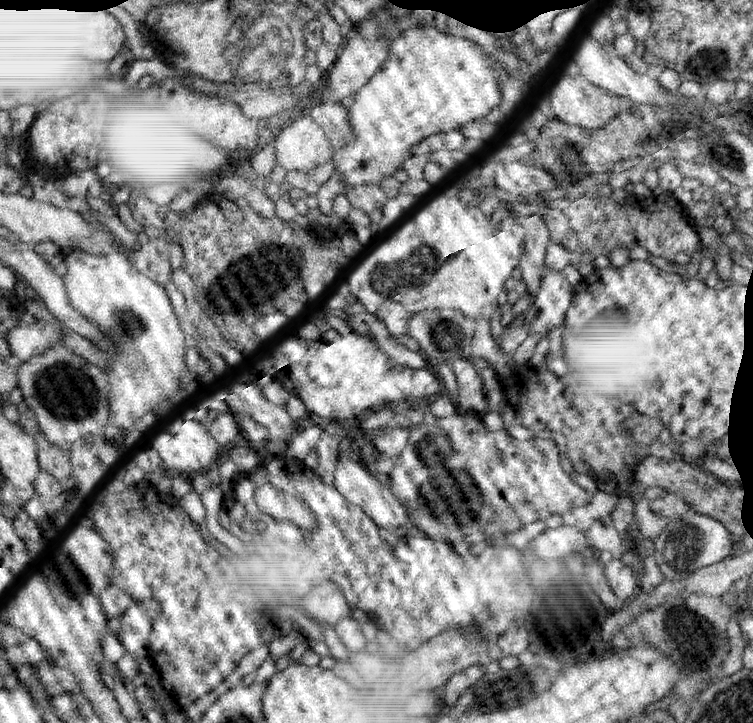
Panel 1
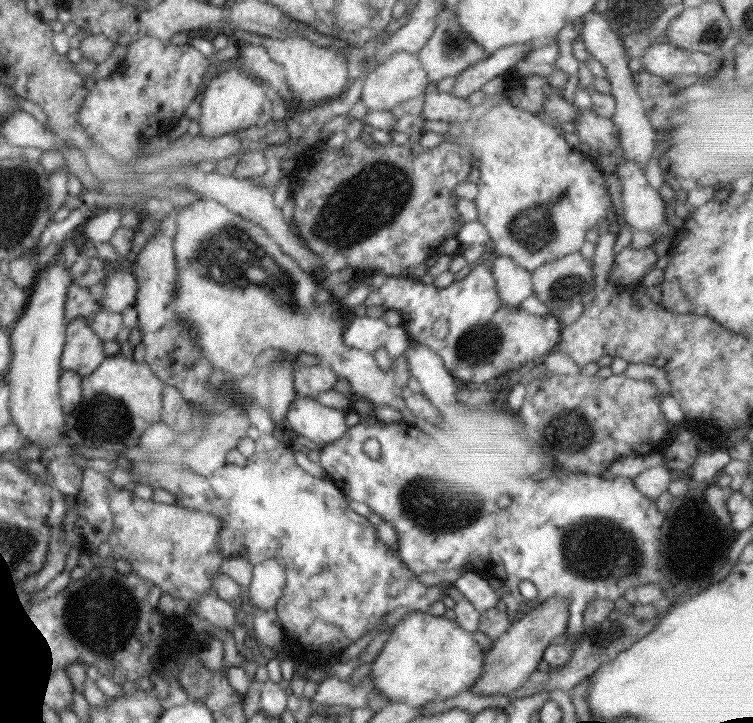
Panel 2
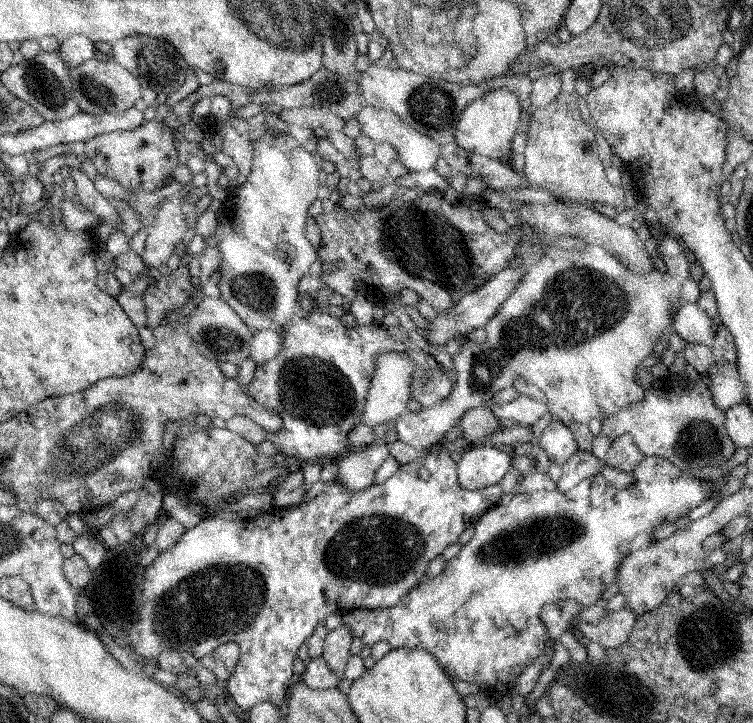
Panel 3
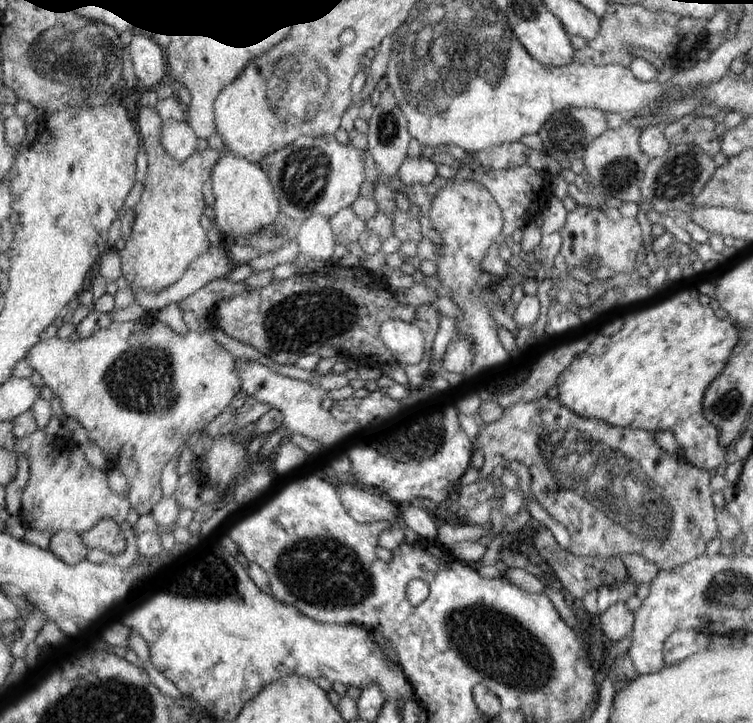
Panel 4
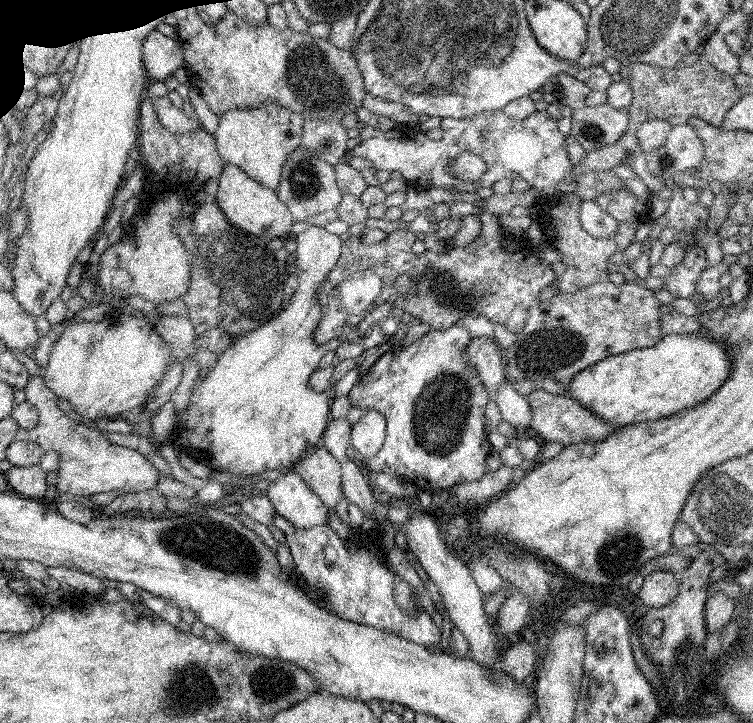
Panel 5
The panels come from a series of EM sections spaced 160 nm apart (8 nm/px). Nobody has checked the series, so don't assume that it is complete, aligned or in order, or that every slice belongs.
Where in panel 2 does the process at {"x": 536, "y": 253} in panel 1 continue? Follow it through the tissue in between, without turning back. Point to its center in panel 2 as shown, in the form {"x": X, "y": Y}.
{"x": 637, "y": 134}

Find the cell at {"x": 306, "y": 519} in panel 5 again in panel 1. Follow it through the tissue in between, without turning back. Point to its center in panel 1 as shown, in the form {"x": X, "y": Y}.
{"x": 184, "y": 445}

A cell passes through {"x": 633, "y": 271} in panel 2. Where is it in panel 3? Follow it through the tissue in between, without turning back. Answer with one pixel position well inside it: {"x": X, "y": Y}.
{"x": 172, "y": 292}

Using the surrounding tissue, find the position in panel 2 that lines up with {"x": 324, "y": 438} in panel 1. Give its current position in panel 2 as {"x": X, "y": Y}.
{"x": 446, "y": 397}

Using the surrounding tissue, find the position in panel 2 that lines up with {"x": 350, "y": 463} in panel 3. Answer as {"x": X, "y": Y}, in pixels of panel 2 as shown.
{"x": 456, "y": 418}

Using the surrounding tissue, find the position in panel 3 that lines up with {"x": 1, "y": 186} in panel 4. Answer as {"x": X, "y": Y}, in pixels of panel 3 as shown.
{"x": 735, "y": 138}

